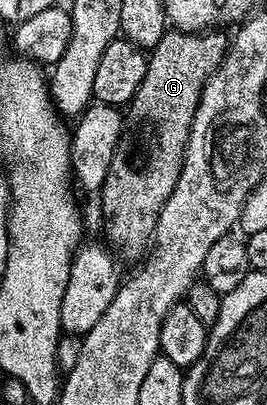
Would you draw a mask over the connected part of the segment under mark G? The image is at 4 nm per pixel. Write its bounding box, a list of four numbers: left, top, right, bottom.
[98,28,229,259]

